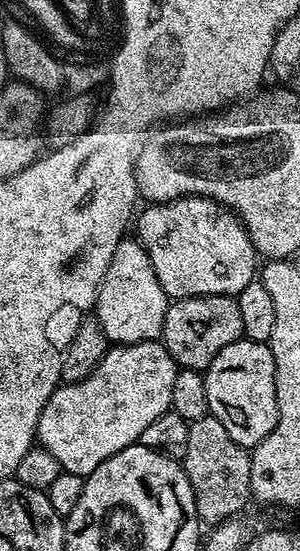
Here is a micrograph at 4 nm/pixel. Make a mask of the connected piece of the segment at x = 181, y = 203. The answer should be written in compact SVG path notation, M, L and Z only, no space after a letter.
M182 196L179 200L169 200L166 204L151 203L146 206L146 209L139 211L136 216L136 224L138 220L137 239L140 241L143 248L145 248L148 258L152 262L152 270L156 274L156 278L160 282L160 286L165 290L167 297L174 300L182 300L185 296L233 296L237 297L239 292L244 290L244 286L255 283L256 280L256 264L254 268L254 260L256 261L256 253L250 236L246 232L242 221L230 211L229 208L218 204L214 200L209 200L203 196Z

